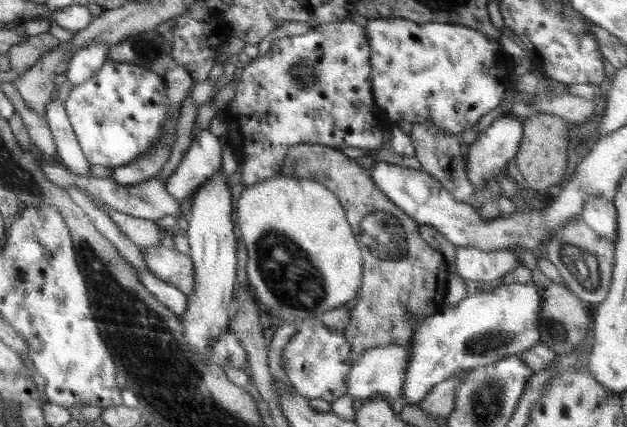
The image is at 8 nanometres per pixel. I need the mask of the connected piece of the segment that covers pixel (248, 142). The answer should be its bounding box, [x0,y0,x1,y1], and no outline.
[224,20,386,187]

